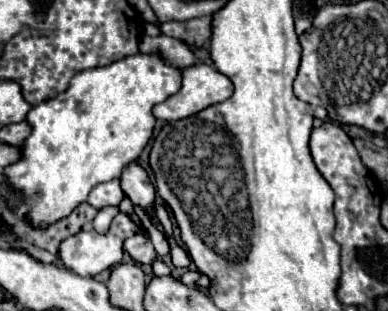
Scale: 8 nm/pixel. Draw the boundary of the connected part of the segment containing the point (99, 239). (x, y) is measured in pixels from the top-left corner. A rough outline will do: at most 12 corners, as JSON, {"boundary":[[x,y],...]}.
{"boundary":[[118,212],[106,234],[74,234],[62,264],[96,276],[122,262],[124,240],[140,230]]}

